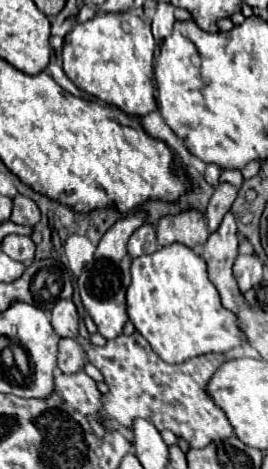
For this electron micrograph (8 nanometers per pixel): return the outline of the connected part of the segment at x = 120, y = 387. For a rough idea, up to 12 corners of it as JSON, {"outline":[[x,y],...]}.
{"outline":[[136,331],[88,361],[104,425],[136,417],[190,447],[232,435],[204,385],[226,359],[162,361]]}

